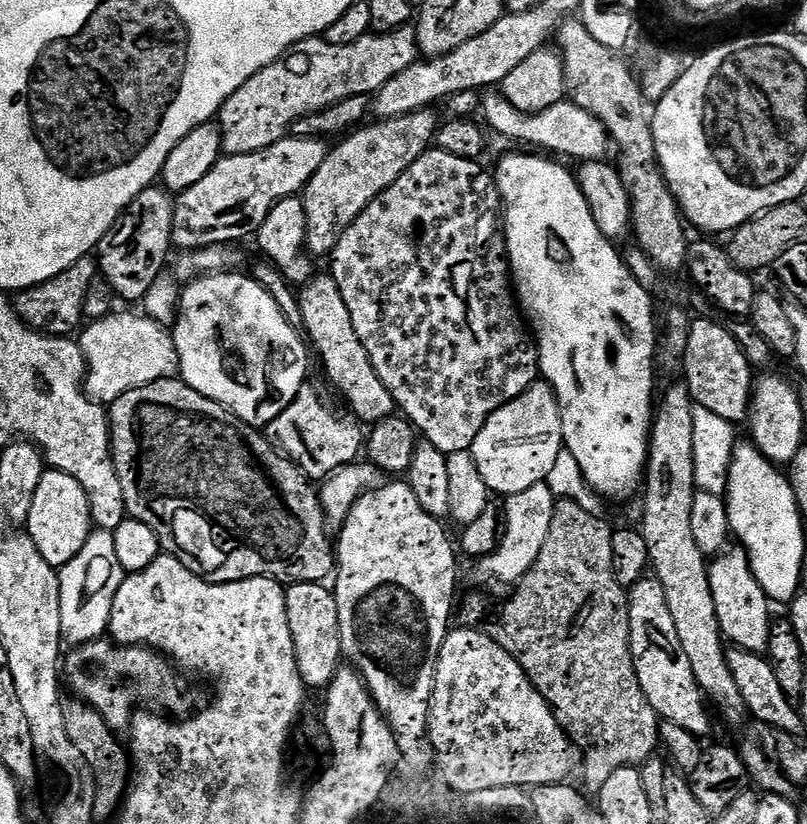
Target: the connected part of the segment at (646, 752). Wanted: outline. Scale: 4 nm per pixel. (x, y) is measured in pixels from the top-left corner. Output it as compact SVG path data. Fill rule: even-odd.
M557 499L556 509L550 522L550 534L546 534L546 542L534 562L534 566L511 589L512 597L499 609L504 620L492 620L492 632L489 638L498 642L524 668L524 673L532 680L532 685L542 694L542 698L559 717L560 727L568 734L568 739L584 755L584 780L588 783L587 791L599 794L602 782L614 774L614 770L635 768L644 764L654 755L660 739L660 720L656 711L650 706L642 686L638 682L638 674L634 670L634 658L630 650L630 610L628 609L628 592L625 585L618 582L614 574L614 550L610 550L610 542L614 531L613 525L607 524L607 519L594 517L572 500Z

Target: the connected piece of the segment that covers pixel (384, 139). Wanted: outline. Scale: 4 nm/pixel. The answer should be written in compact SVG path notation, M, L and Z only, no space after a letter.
M423 108L398 118L377 119L376 124L369 123L345 135L337 143L341 144L329 151L322 166L318 166L318 174L310 178L302 193L308 227L307 247L313 257L327 257L332 253L338 238L342 238L358 214L362 214L378 194L398 182L404 171L433 147L438 127L434 113L432 108Z

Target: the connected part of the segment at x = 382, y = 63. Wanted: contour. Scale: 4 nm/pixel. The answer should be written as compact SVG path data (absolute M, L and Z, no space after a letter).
M412 26L399 28L396 32L369 34L358 38L358 42L350 42L350 46L334 46L323 38L309 38L298 42L293 46L291 52L283 57L282 62L277 62L266 66L262 70L258 70L258 74L254 74L254 78L250 78L250 82L246 82L241 88L234 90L234 94L230 94L228 101L220 108L218 127L220 129L220 137L222 138L222 146L224 147L223 155L237 156L238 154L254 154L258 150L266 150L266 146L274 146L274 142L285 139L289 135L293 122L298 118L302 118L306 114L314 114L318 110L326 110L330 106L342 102L342 98L354 98L355 96L368 96L369 94L379 93L380 88L386 86L386 82L390 82L390 78L394 78L394 74L402 74L402 70L406 70L412 64L415 64L419 56L420 47L416 41L416 29Z

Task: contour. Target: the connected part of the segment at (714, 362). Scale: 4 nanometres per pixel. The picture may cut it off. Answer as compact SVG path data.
M693 319L690 342L682 365L683 383L687 384L693 401L699 407L733 422L747 421L750 416L754 375L752 364L740 344L720 324L712 320Z

